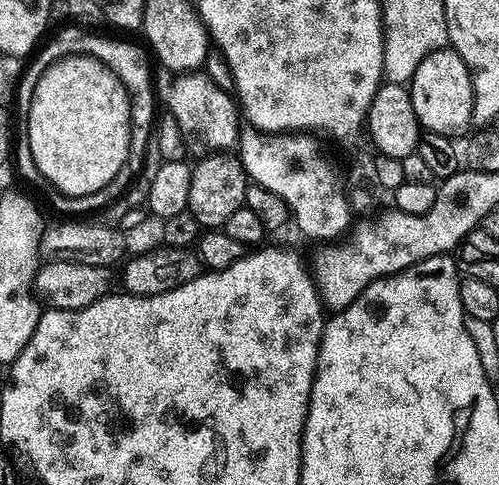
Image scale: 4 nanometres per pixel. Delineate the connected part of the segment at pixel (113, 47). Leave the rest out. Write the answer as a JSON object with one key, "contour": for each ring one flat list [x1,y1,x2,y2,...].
{"contour":[[63,28,63,31,61,31,52,42,44,41,42,45,38,47,34,57,26,63,28,66,27,71,23,74,23,79,21,79,20,82,18,79,17,90,19,86,19,94,23,97,21,99,30,99,31,95,35,92,35,85,38,84,39,77,47,71,49,66,60,61,64,55,79,56,82,54,88,58,95,58,96,61,103,62,104,65,110,68,110,70,123,81,123,87,125,87,128,94,147,94,147,81,153,77,153,71,147,67,147,58,149,62,148,51,144,49,142,45,139,47,135,42,118,42,115,38,98,38,95,34,98,33,80,33,80,31,75,28]]}

